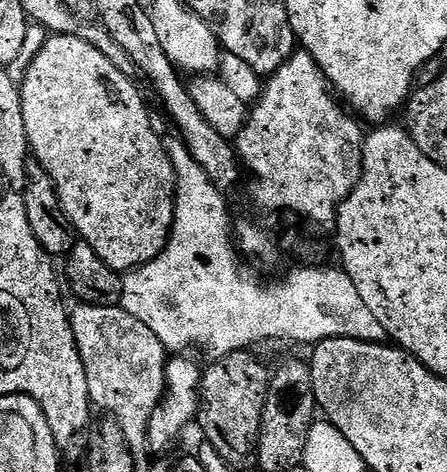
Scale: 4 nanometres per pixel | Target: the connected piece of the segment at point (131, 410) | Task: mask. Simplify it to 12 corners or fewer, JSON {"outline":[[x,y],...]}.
{"outline":[[119,306],[71,307],[90,400],[133,454],[169,351]]}

